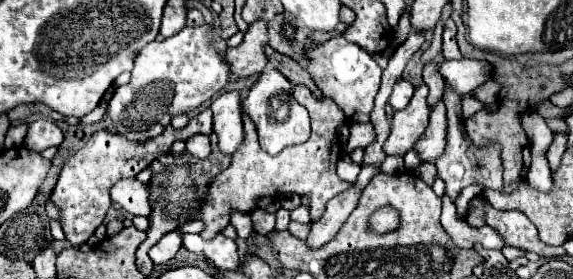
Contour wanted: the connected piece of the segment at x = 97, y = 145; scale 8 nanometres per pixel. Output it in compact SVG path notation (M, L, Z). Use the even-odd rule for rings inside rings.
M202 109L202 113L192 119L190 125L186 125L182 131L174 129L172 125L166 127L166 131L154 139L148 139L148 143L134 143L130 139L126 139L120 133L110 133L106 129L96 131L88 143L76 151L74 155L68 157L68 161L64 163L56 187L52 191L52 201L56 203L56 207L62 213L62 231L66 235L66 239L78 247L82 243L86 243L90 239L90 235L94 233L94 229L104 221L106 211L110 209L110 187L114 183L118 183L124 177L136 177L142 169L146 169L158 155L168 153L170 145L176 139L188 139L190 135L196 133L212 133L212 111L210 109Z

